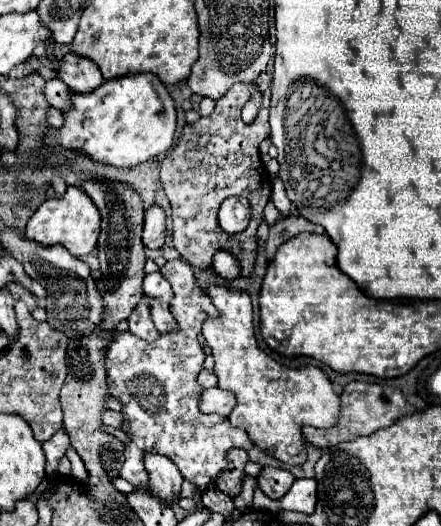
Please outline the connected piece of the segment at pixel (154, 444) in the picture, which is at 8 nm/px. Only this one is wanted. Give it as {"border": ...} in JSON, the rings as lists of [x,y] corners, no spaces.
{"border":[[[181,259],[167,261],[167,265],[160,269],[172,285],[173,301],[171,301],[171,315],[177,321],[177,329],[165,335],[159,335],[155,341],[147,343],[133,333],[115,333],[111,337],[111,347],[107,351],[107,373],[109,373],[109,395],[121,401],[121,415],[125,417],[123,431],[129,435],[129,443],[125,443],[125,463],[121,467],[121,477],[129,481],[135,487],[147,487],[149,475],[143,465],[145,453],[159,453],[167,455],[181,471],[183,479],[193,483],[197,489],[207,489],[211,483],[217,481],[219,473],[223,473],[227,465],[227,453],[233,447],[239,449],[253,449],[253,443],[249,441],[247,433],[243,429],[237,429],[229,423],[227,417],[219,415],[205,415],[199,411],[199,397],[201,397],[201,385],[197,383],[197,375],[203,371],[205,353],[197,341],[197,335],[201,333],[201,325],[207,317],[217,317],[215,307],[211,305],[209,297],[203,293],[203,287],[197,283],[197,277],[193,273],[193,267]]]}

